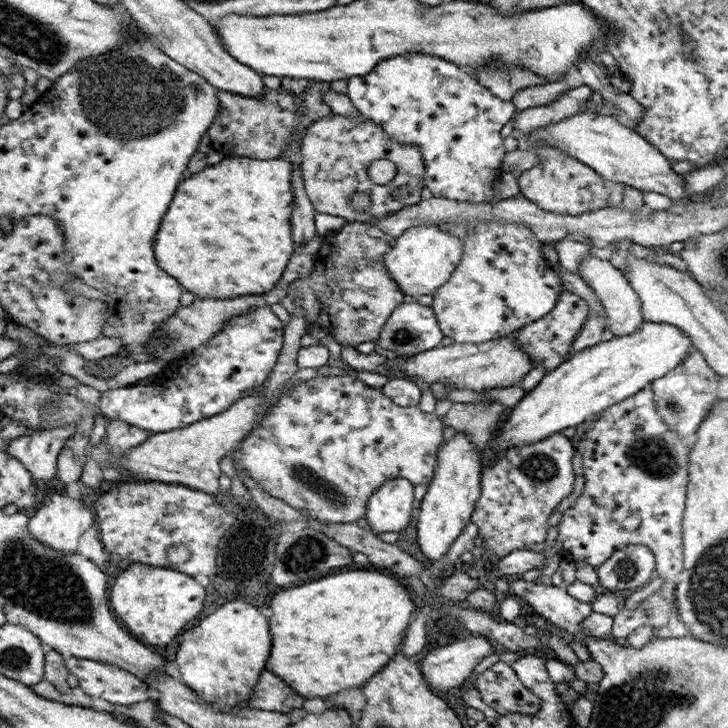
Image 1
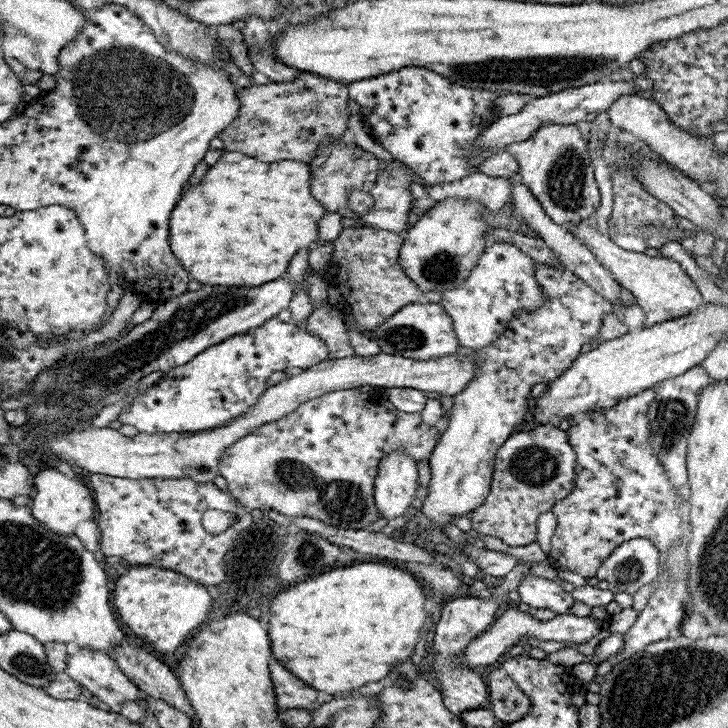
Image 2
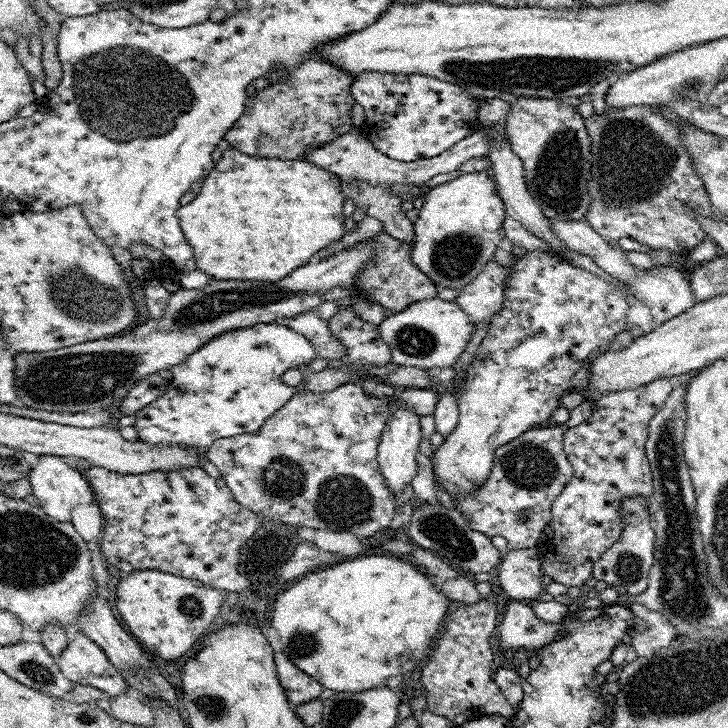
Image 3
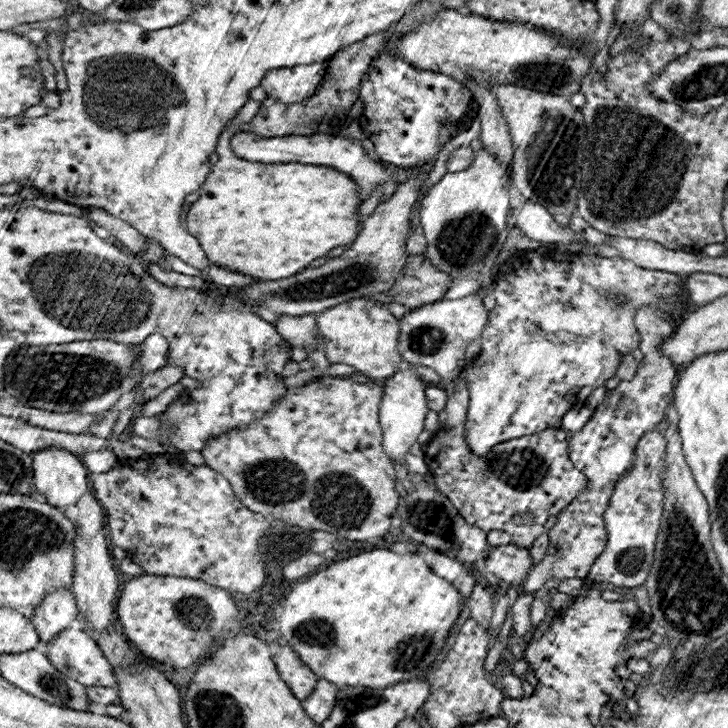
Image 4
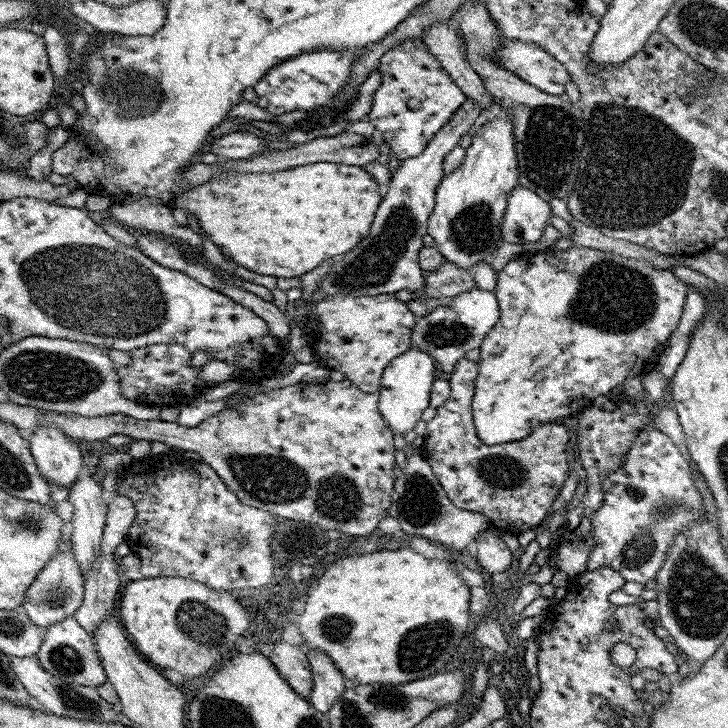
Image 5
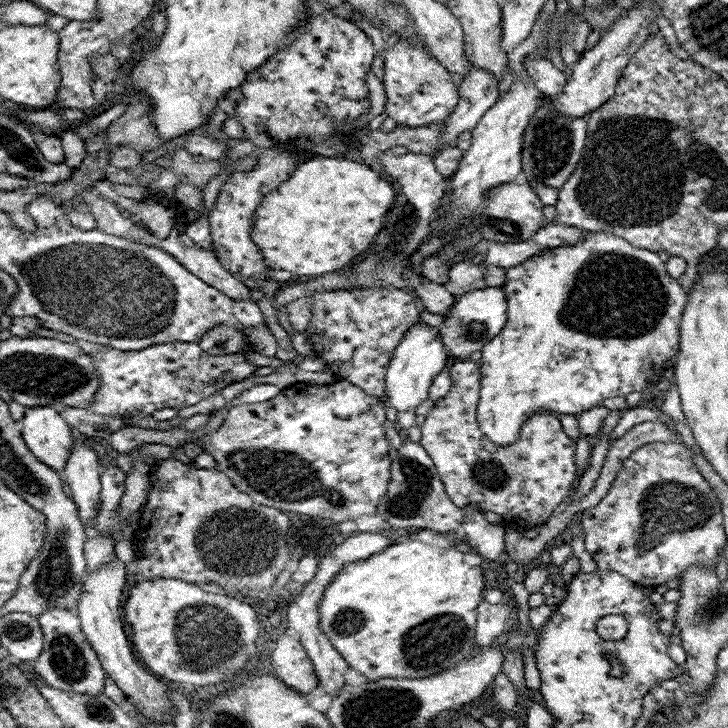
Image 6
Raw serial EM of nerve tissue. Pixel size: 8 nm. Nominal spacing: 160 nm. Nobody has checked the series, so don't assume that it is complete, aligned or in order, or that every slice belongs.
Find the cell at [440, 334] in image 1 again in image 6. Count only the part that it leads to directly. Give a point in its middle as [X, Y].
[478, 317]

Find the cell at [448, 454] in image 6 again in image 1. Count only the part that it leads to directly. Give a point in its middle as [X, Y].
[521, 488]

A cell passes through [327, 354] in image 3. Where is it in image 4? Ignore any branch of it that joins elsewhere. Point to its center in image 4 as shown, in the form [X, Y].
[303, 331]

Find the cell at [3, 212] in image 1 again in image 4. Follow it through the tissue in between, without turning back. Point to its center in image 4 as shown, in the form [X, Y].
[143, 110]

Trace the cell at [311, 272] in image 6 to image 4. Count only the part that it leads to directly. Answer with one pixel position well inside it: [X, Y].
[270, 221]

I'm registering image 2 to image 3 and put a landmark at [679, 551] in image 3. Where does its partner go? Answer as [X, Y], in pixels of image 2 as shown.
[679, 551]

